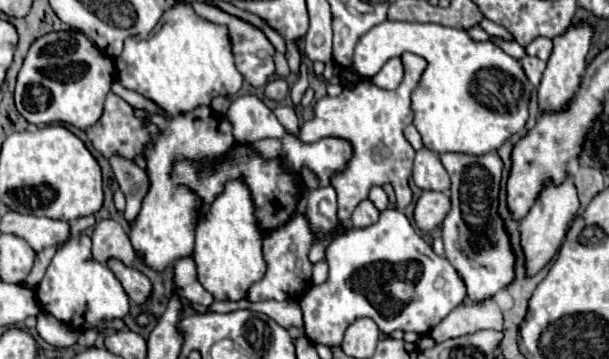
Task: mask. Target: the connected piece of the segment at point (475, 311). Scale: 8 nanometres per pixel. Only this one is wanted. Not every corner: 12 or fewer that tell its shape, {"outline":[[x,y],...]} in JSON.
{"outline":[[494,299],[464,301],[430,331],[436,343],[502,331]]}

